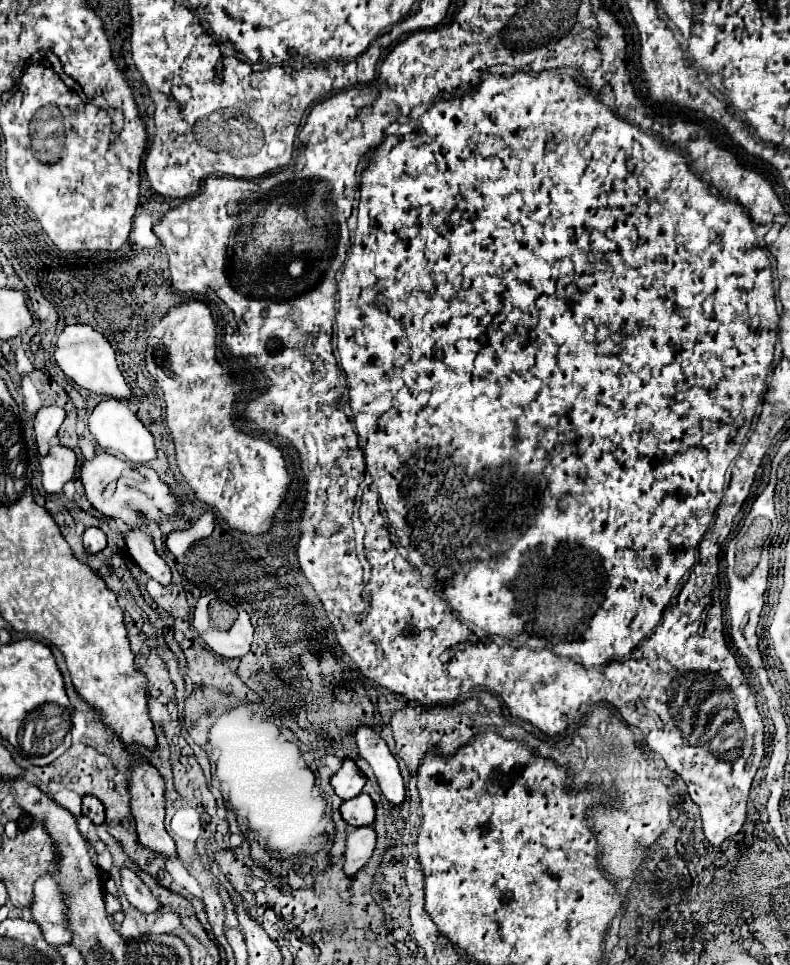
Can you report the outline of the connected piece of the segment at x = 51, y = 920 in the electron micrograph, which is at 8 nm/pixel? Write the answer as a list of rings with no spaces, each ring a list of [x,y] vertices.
[[[42,876],[34,886],[32,914],[50,944],[72,944],[72,932],[66,928],[66,908],[60,884],[52,876]]]

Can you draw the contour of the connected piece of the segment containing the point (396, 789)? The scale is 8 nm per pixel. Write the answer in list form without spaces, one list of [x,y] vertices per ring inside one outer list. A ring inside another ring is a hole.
[[[360,726],[356,730],[356,740],[358,740],[360,756],[372,766],[384,798],[392,806],[400,806],[406,798],[406,790],[404,790],[404,782],[398,770],[398,762],[392,756],[390,748],[380,738],[380,734],[368,726]]]

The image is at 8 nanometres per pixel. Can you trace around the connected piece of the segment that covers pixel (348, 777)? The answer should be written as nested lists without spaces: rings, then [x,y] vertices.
[[[344,760],[342,768],[330,778],[330,784],[342,800],[348,800],[362,792],[366,784],[366,776],[360,772],[360,768],[352,760]]]

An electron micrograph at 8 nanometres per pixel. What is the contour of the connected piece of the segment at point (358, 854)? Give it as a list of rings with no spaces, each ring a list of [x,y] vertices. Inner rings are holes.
[[[372,826],[352,828],[346,836],[346,850],[344,850],[344,872],[346,876],[354,876],[372,856],[376,844],[376,832]]]

